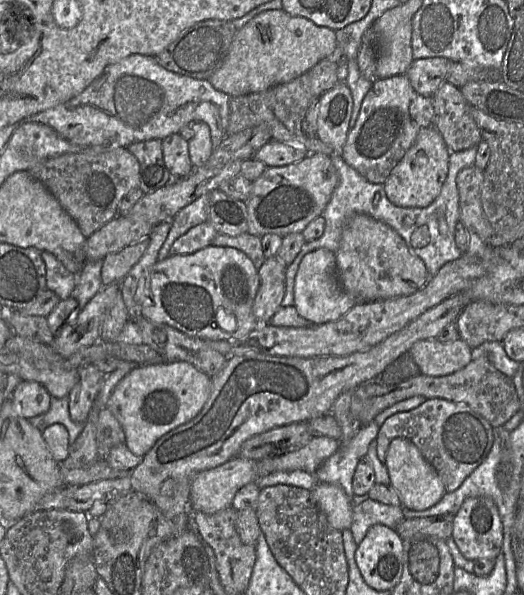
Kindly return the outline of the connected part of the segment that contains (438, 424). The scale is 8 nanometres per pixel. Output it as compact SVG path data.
M427 398L418 407L390 416L379 428L377 457L384 463L390 443L394 438L410 440L433 466L446 492L458 489L466 478L487 458L494 438L495 428L466 403L456 403L442 398Z

